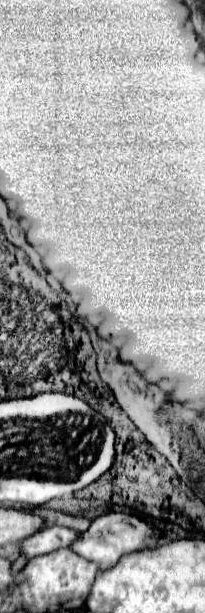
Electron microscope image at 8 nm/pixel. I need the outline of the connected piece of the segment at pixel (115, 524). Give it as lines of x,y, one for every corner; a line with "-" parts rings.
106,513
106,515
100,515
100,517
94,519
94,523
90,525
90,529
84,531
84,533
78,537
78,541
72,545
72,551
76,551
78,555
82,555
82,557
88,559
88,561
94,561
94,563
102,565
102,571
106,571
106,569
114,567
114,565
120,561
120,557
124,557
124,555
128,555
128,553
142,551
142,549
146,549
146,547
152,547
152,545
148,545
148,539
158,541
160,537
162,537
162,531
158,531
158,529
152,527
152,525
148,525
144,519
140,519
140,517
136,517
136,515
126,515
126,513

